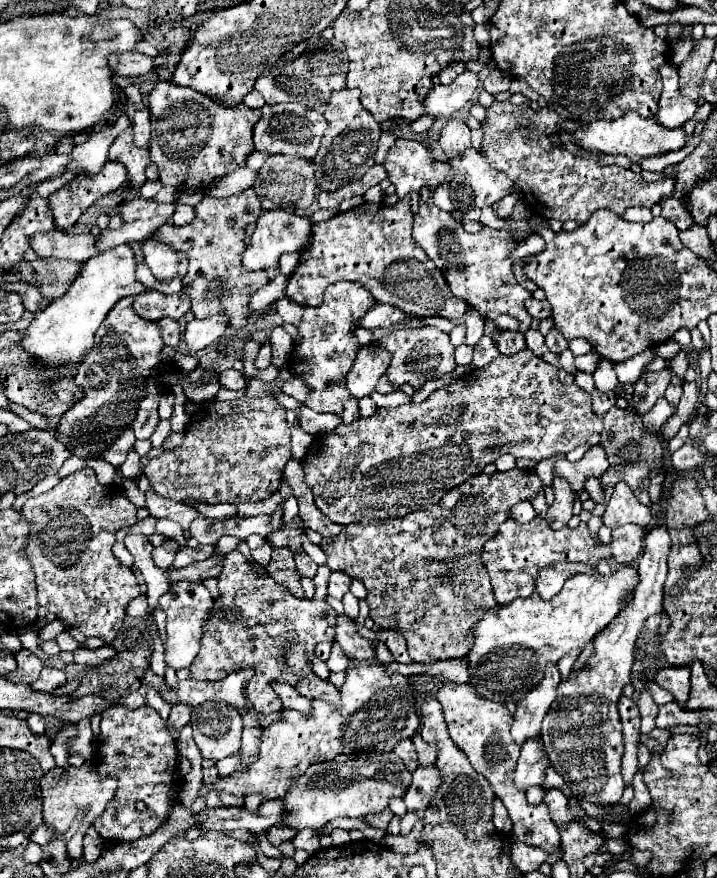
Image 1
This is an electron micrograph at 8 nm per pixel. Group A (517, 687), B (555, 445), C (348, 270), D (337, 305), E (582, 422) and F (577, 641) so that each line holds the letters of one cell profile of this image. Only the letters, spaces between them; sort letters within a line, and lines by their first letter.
A F
B E
C
D

